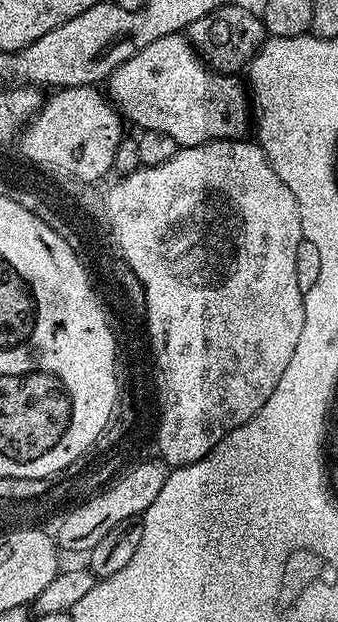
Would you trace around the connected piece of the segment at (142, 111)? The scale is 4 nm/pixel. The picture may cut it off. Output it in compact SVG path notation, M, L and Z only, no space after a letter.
M177 33L150 41L146 49L134 53L134 57L112 70L106 80L106 94L112 106L136 129L166 133L166 137L174 137L177 148L197 147L215 139L242 139L249 134L250 91L241 80L240 84L236 79L239 78L235 74L212 70L193 51L187 38Z

